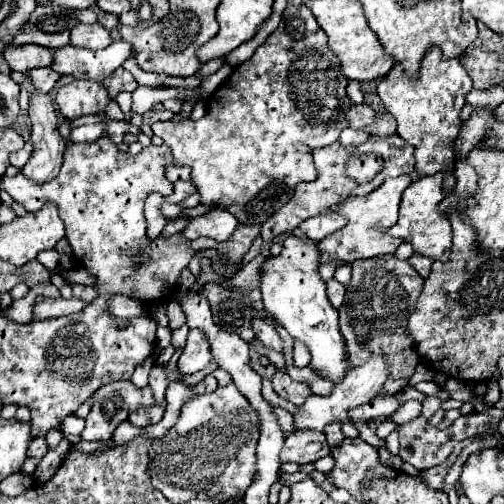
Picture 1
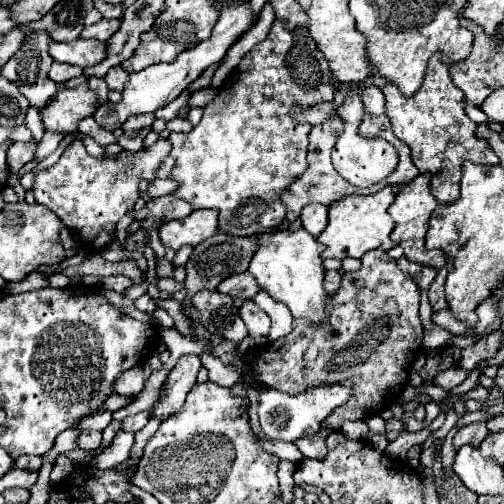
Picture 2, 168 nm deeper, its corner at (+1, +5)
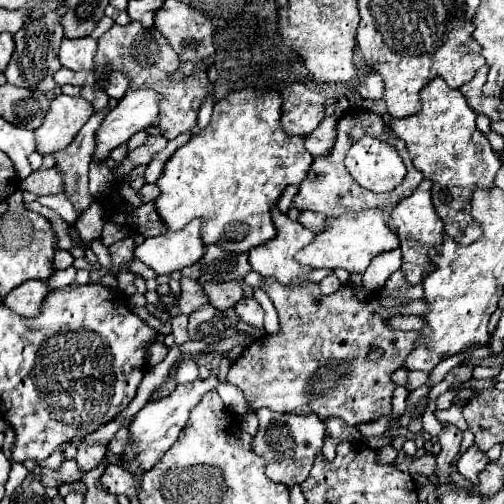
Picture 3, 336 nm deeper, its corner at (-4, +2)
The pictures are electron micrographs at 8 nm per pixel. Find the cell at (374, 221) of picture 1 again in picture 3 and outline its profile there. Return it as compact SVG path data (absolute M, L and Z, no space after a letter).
M383 210L345 212L345 216L327 218L325 232L317 234L311 244L307 244L303 250L299 250L295 254L295 260L309 268L327 268L327 270L343 268L351 274L363 274L365 268L371 264L371 260L377 254L395 250L395 248L399 248L399 240L395 236L395 232L391 232L391 228L387 226Z

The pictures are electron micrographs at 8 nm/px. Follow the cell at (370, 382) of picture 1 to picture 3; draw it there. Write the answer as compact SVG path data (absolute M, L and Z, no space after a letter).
M261 410L259 416L259 430L253 438L253 452L265 460L265 472L275 484L285 486L297 486L303 484L309 478L309 472L313 468L313 460L317 452L323 446L323 422L315 416L297 416L297 414L279 414Z

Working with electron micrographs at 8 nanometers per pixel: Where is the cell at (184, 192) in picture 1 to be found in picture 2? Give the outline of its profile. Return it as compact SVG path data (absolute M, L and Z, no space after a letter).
M156 179L148 187L148 195L150 197L160 197L160 195L174 193L176 189L178 189L178 181L174 181L174 179Z

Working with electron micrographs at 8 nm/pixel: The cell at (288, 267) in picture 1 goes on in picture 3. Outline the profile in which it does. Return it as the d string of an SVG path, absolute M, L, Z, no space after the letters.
M277 206L271 208L271 216L273 216L273 224L275 224L277 236L271 238L269 242L265 242L261 246L253 246L249 250L249 262L251 262L253 270L259 272L261 276L275 276L277 280L281 280L281 284L287 284L287 286L297 286L301 282L307 282L305 276L311 272L311 268L305 268L301 264L297 264L297 260L293 260L293 256L303 246L307 246L309 242L313 242L315 234L311 230L307 230L303 224L289 220L289 216L283 214Z

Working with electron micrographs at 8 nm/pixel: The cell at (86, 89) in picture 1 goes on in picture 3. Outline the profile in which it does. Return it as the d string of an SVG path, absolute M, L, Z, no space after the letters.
M59 94L51 102L43 124L35 130L35 152L45 156L67 148L91 114L93 106L85 98Z

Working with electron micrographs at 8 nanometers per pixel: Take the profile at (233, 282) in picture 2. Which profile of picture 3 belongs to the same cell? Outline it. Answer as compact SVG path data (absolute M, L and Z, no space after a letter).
M231 280L231 282L219 282L219 284L217 282L207 282L203 286L203 290L209 296L211 306L221 310L221 312L233 308L243 298L243 288L235 280Z

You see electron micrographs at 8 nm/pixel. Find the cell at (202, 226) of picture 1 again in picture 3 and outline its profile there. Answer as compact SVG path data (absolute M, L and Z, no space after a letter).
M191 220L179 232L167 232L155 238L147 238L135 246L135 258L153 268L157 274L171 274L193 266L203 256L201 244L201 220Z

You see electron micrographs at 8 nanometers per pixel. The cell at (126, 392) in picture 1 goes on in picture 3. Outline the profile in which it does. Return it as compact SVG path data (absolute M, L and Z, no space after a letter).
M81 444L77 448L77 456L75 456L75 462L79 466L81 472L89 472L93 468L97 468L105 456L107 448L105 446L99 446L99 444L93 444L93 446L87 446L87 444Z

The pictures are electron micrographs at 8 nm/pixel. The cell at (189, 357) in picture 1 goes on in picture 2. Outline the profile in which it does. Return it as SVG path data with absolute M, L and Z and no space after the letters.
M184 355L178 359L178 363L168 375L168 385L166 385L166 391L162 393L162 401L154 403L154 409L152 409L154 417L164 421L172 413L176 413L176 409L180 409L180 405L184 403L184 397L196 383L196 375L200 367L202 365L196 355Z

